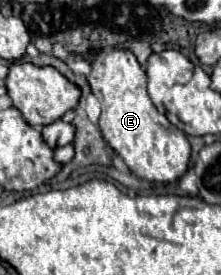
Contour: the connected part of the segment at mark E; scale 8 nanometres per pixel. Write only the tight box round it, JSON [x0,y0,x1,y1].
[88,50,190,182]

